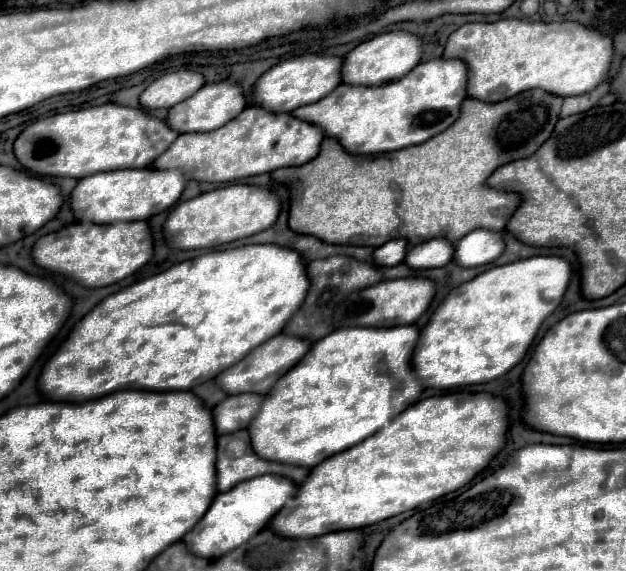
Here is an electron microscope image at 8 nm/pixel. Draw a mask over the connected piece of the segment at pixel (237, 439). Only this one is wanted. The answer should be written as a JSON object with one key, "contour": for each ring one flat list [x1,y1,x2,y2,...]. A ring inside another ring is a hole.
{"contour":[[238,430,236,434,218,436,216,470,218,470,218,480,216,480,218,492,230,490,232,486,236,486,236,482,242,482,242,480,248,480,248,478,254,478,254,476,260,476,260,474,280,474,280,476,286,476,286,478,294,480,296,484,302,484,310,474,310,468,304,468,304,466,292,466,292,464,282,464,282,462,266,462,264,458,260,458,250,444,248,430]]}

